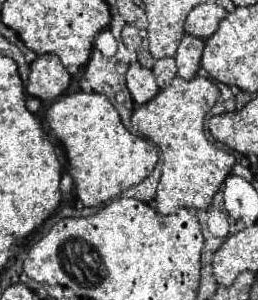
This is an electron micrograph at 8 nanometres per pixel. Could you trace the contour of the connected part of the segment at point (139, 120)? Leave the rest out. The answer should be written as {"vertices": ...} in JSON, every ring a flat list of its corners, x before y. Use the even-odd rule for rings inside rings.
{"vertices":[[194,76,192,80,182,80,182,78,174,78,170,82,170,86,162,88,158,92,158,96,142,106,136,106,132,112,132,126,136,132,144,134,148,140,152,140,164,160,162,166,162,178,158,182,158,190,156,190,156,210,160,214,172,214,174,210,188,206,188,208,206,208,214,196,214,192,218,190,218,186,226,180,226,176,230,174,230,168,236,164,236,156,228,150,218,148,217,143,206,134,206,114,212,108,212,104,216,104,218,100,218,90,212,84,212,80,202,78,202,76]]}

